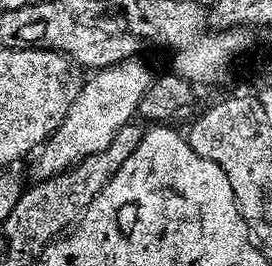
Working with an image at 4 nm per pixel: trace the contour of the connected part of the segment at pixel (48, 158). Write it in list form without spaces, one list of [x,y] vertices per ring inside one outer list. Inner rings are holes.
[[[135,55],[115,65],[95,69],[83,80],[80,95],[76,95],[72,107],[68,107],[68,115],[64,115],[60,127],[56,127],[56,131],[29,158],[31,178],[34,181],[46,181],[49,177],[71,169],[88,155],[102,151],[108,147],[120,127],[135,120],[140,99],[144,99],[144,91],[148,91],[155,79],[155,74],[150,73],[142,59]]]

